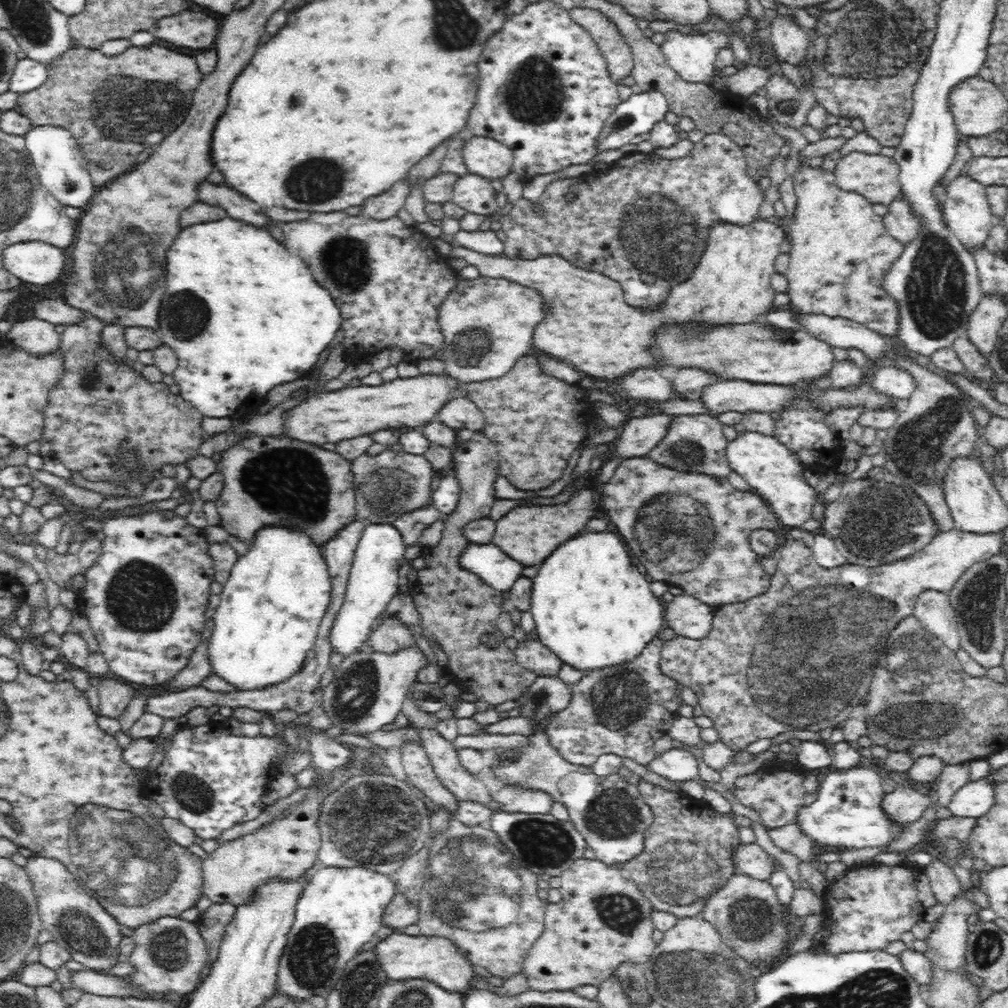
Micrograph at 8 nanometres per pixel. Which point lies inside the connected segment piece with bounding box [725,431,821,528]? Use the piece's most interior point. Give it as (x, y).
(766, 465)

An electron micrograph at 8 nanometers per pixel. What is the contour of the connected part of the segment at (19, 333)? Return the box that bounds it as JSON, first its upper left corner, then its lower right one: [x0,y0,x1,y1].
[7,317,61,354]

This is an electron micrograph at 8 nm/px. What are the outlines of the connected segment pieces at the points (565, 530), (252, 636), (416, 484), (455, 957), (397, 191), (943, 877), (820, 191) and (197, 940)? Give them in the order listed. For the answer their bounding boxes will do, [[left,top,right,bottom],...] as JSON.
[[492,489,598,566],[208,523,332,691],[351,451,437,524],[372,933,476,993],[359,179,410,222],[925,858,963,905],[784,166,904,337],[121,917,212,997]]

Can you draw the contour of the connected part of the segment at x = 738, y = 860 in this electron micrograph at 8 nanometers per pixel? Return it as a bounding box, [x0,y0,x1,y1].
[732,842,777,881]

